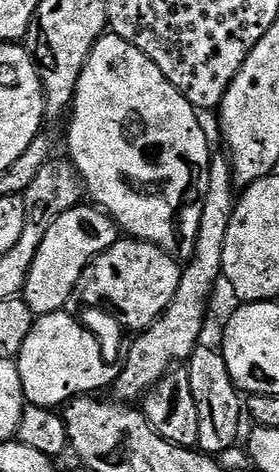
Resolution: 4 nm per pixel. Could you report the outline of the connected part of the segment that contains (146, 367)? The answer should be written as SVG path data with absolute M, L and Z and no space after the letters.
M212 155L209 166L209 186L205 190L205 202L201 206L201 226L197 230L197 242L191 254L190 260L186 261L185 267L181 271L181 282L177 286L177 294L173 302L159 316L153 326L149 326L144 332L138 333L131 344L131 349L127 352L127 361L121 364L119 376L113 385L113 392L116 392L118 399L123 402L135 402L147 395L151 387L160 378L170 372L176 362L186 362L190 360L193 350L200 347L203 336L203 319L207 316L207 299L211 296L211 291L215 288L215 283L220 283L223 275L223 263L221 254L225 252L225 230L229 230L229 218L233 218L233 210L237 199L233 191L233 177L231 175L231 161L226 155Z

